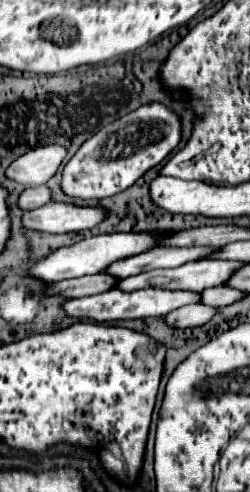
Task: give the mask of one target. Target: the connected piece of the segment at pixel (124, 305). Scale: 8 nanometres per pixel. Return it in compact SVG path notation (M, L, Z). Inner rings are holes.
M113 289L107 293L99 293L99 295L91 295L91 297L83 297L83 299L69 299L63 309L67 315L71 317L85 317L97 323L105 323L105 321L117 321L117 319L143 319L143 317L159 317L159 315L167 315L183 305L191 305L191 303L199 303L201 297L195 291L169 291L169 289L139 289L139 291L121 291L121 289Z

